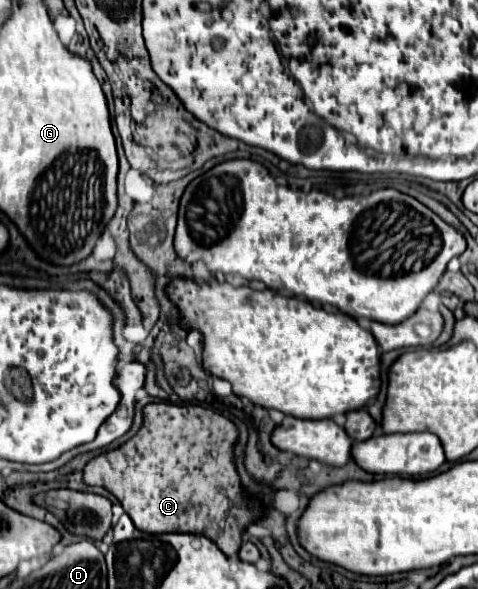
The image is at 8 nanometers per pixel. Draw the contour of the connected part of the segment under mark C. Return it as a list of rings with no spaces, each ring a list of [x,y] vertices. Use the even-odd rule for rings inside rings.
[[[150,403],[142,409],[144,423],[138,433],[118,449],[104,451],[90,459],[84,467],[84,483],[108,489],[130,515],[132,523],[146,533],[194,533],[212,539],[226,555],[236,555],[240,547],[240,533],[248,523],[262,517],[260,501],[246,499],[240,477],[234,469],[232,451],[238,437],[236,425],[220,413],[200,405],[172,405]]]

